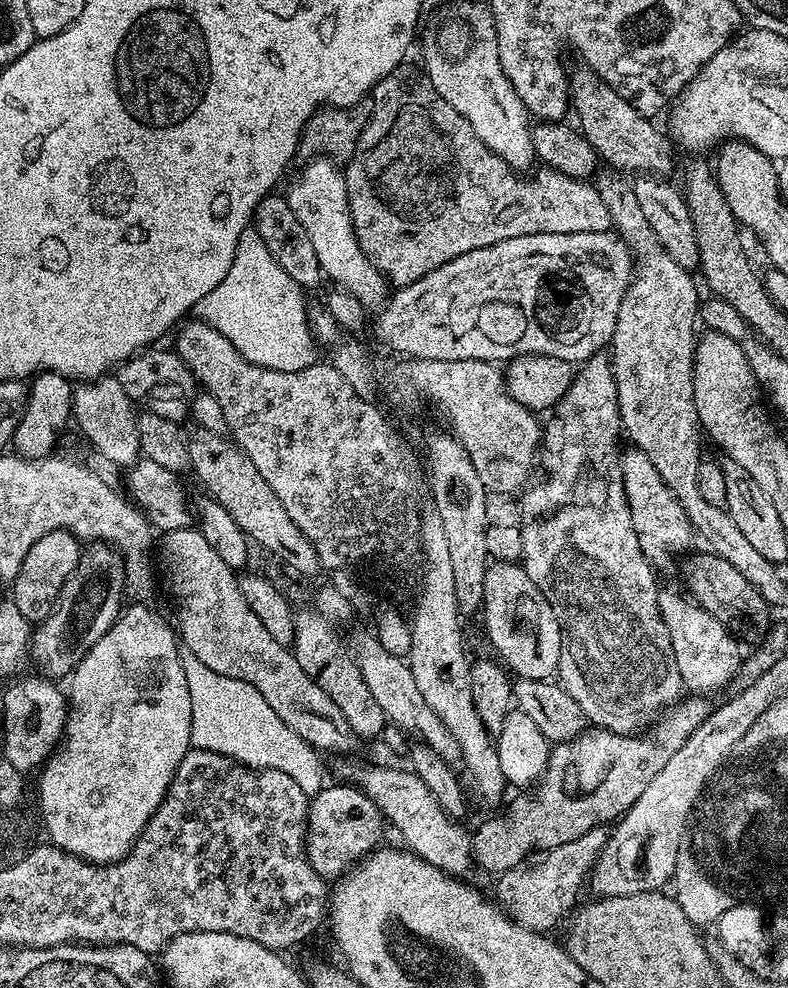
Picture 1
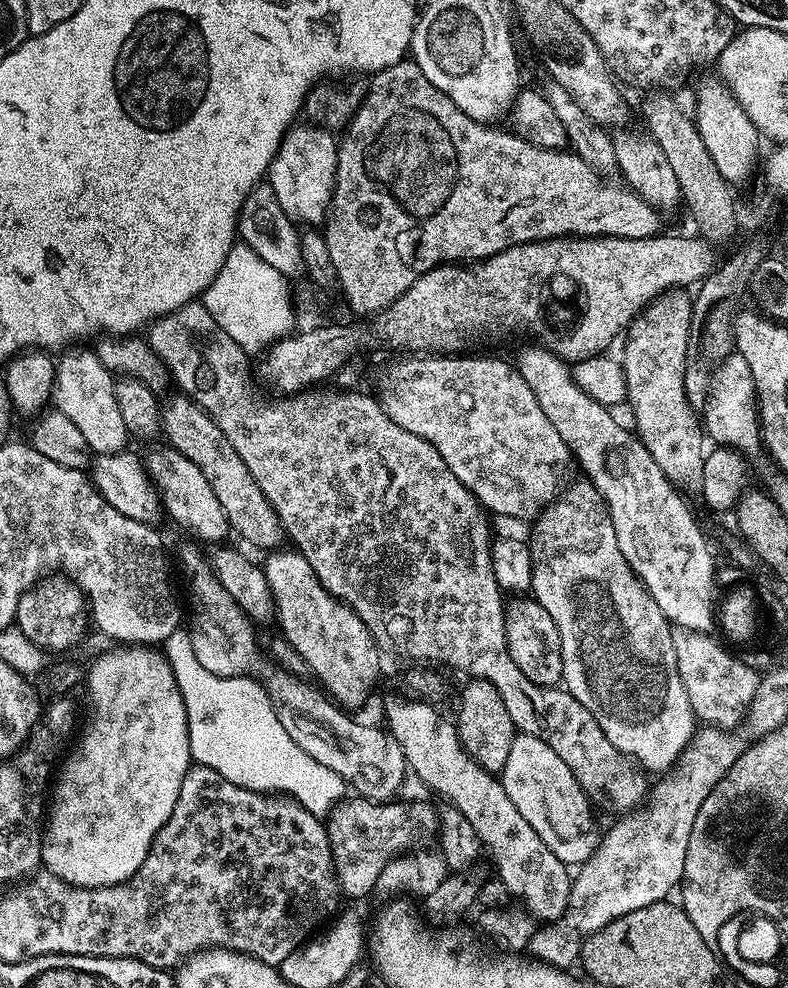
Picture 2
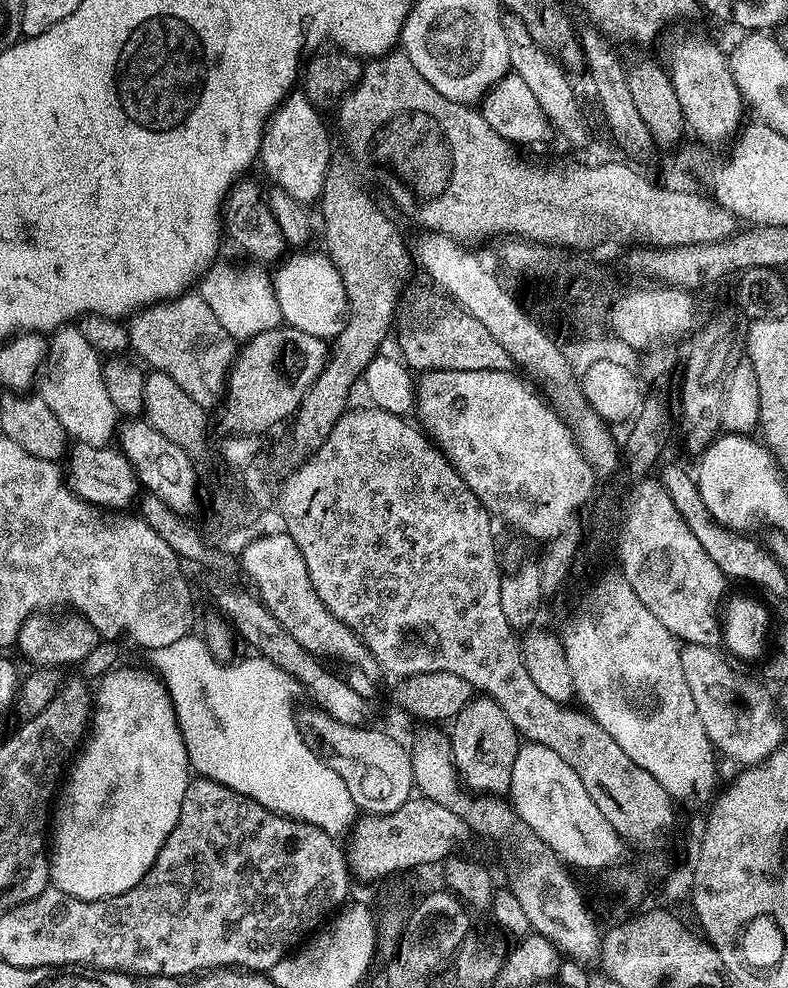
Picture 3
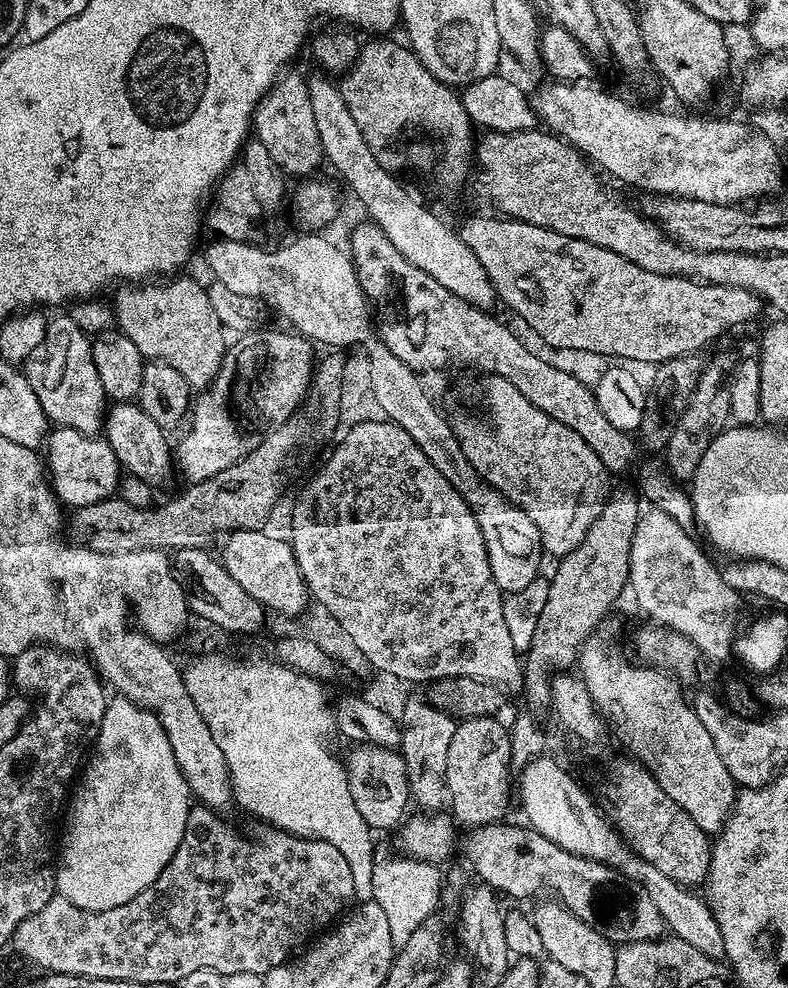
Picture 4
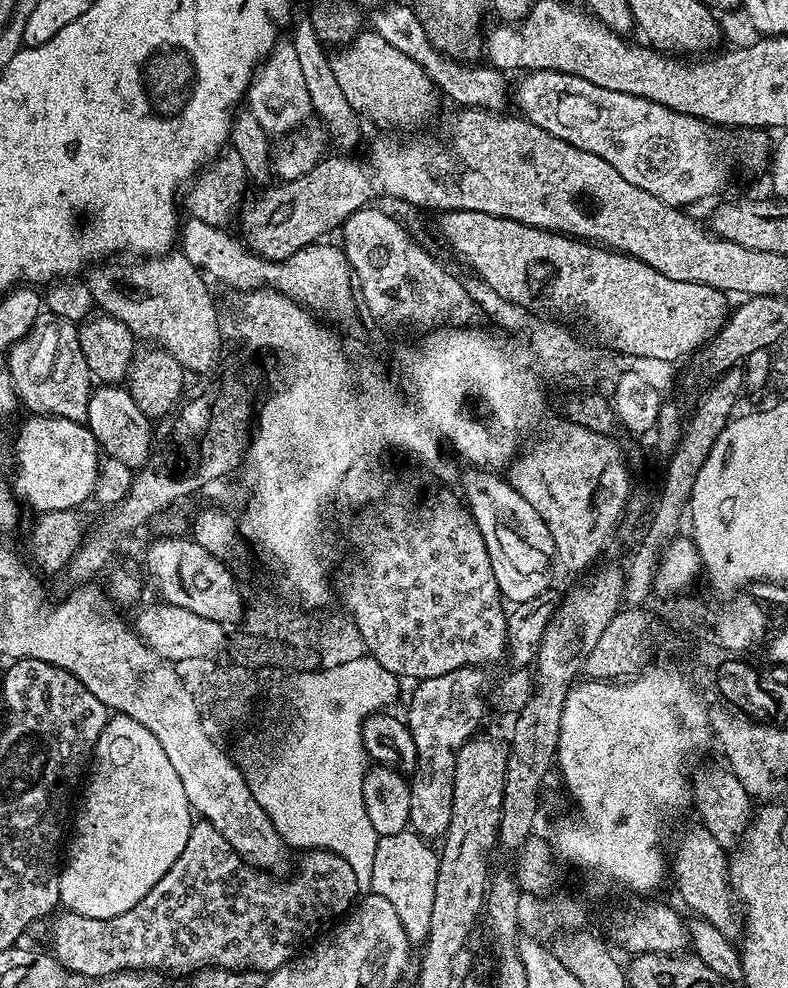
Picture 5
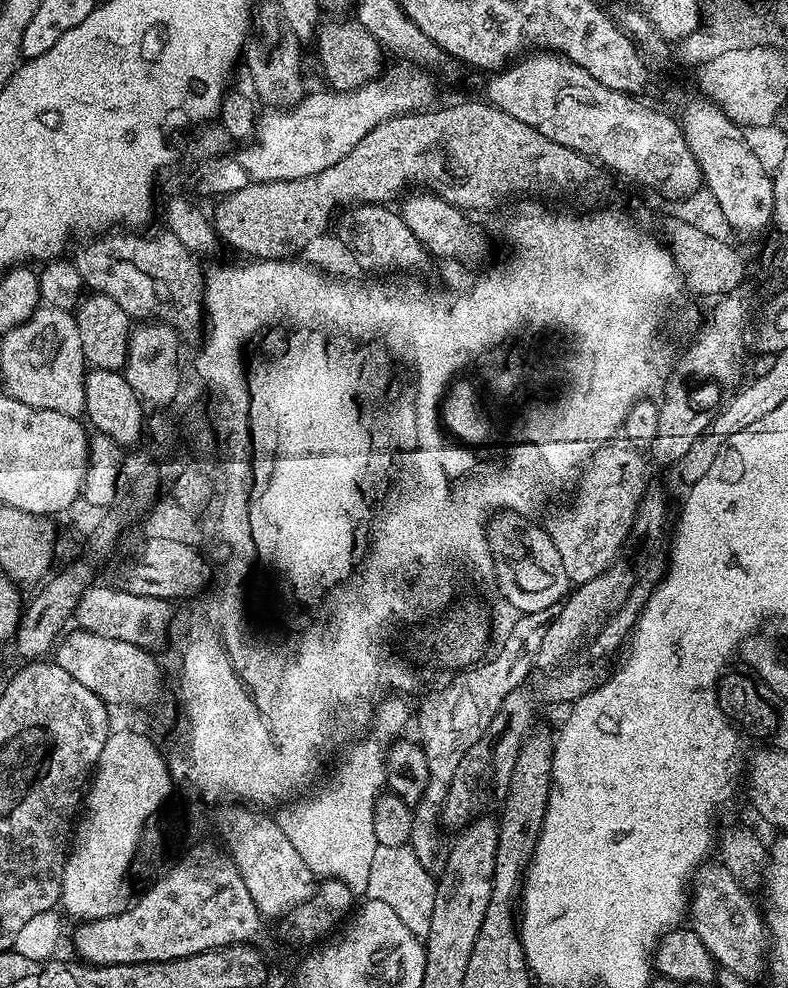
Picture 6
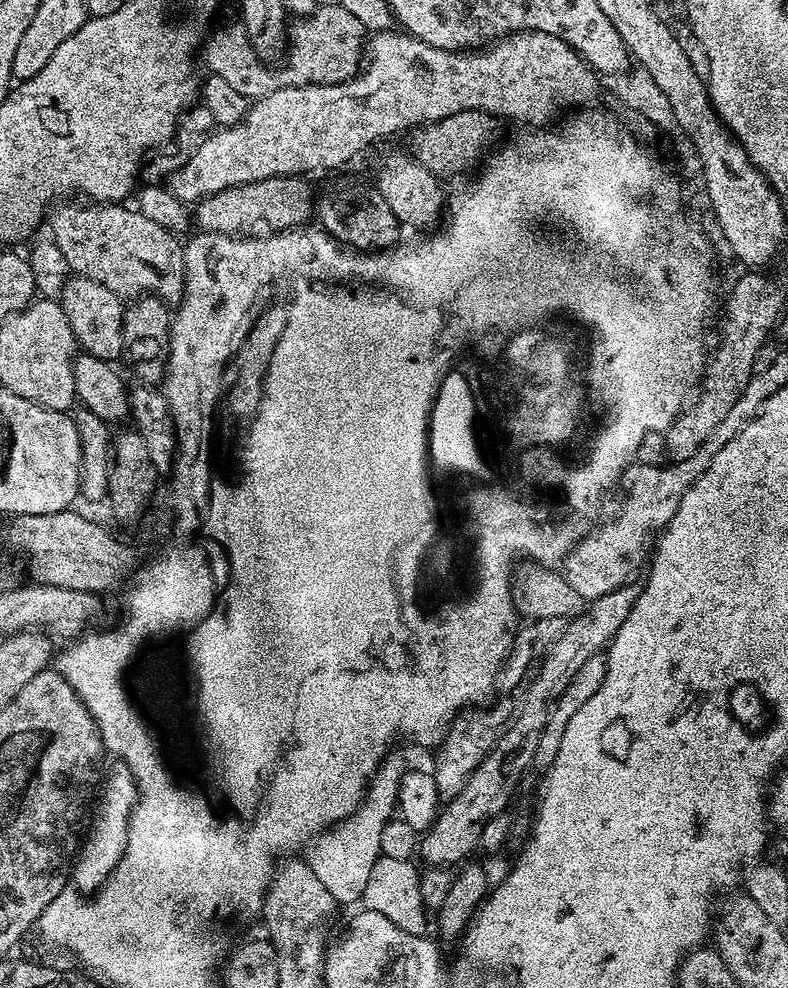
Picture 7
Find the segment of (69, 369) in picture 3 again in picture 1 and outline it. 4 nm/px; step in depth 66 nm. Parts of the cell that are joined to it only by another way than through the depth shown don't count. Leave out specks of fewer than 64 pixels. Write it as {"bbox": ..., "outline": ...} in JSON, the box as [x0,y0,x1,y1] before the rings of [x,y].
{"bbox":[72,378,140,466],"outline":[[[101,378],[81,383],[72,394],[72,414],[74,424],[80,427],[81,434],[98,453],[106,455],[112,462],[121,466],[136,463],[140,456],[136,425],[138,412],[126,390],[122,390],[122,386],[115,378]]]}

